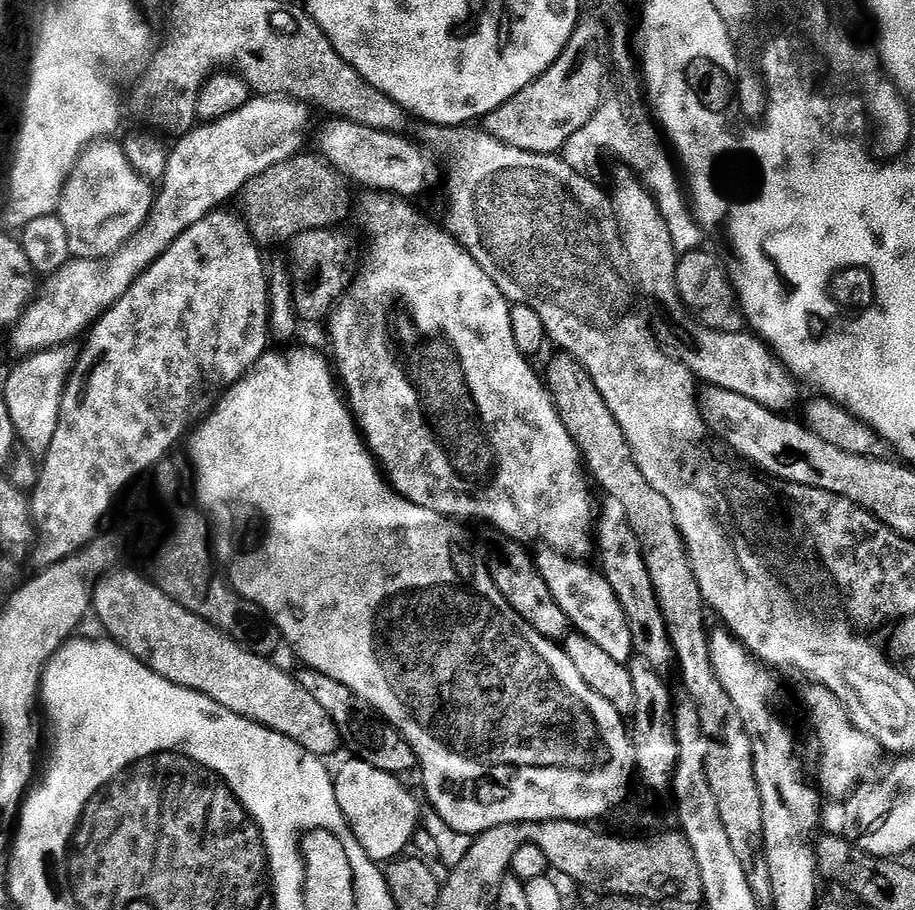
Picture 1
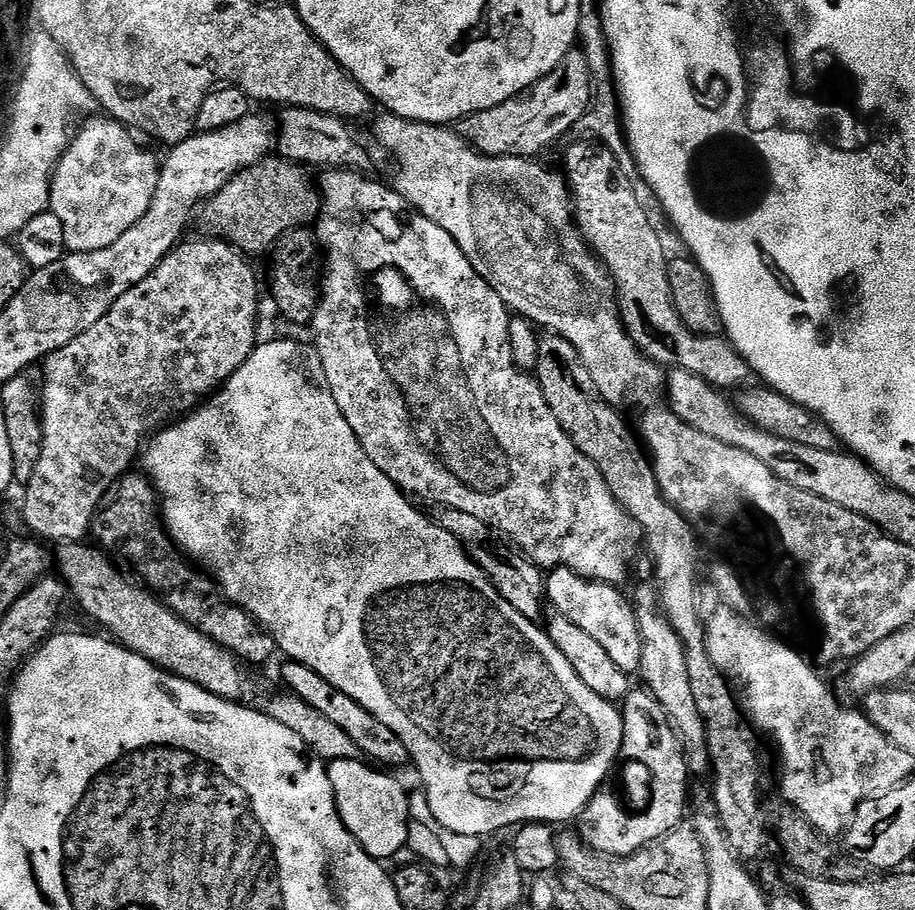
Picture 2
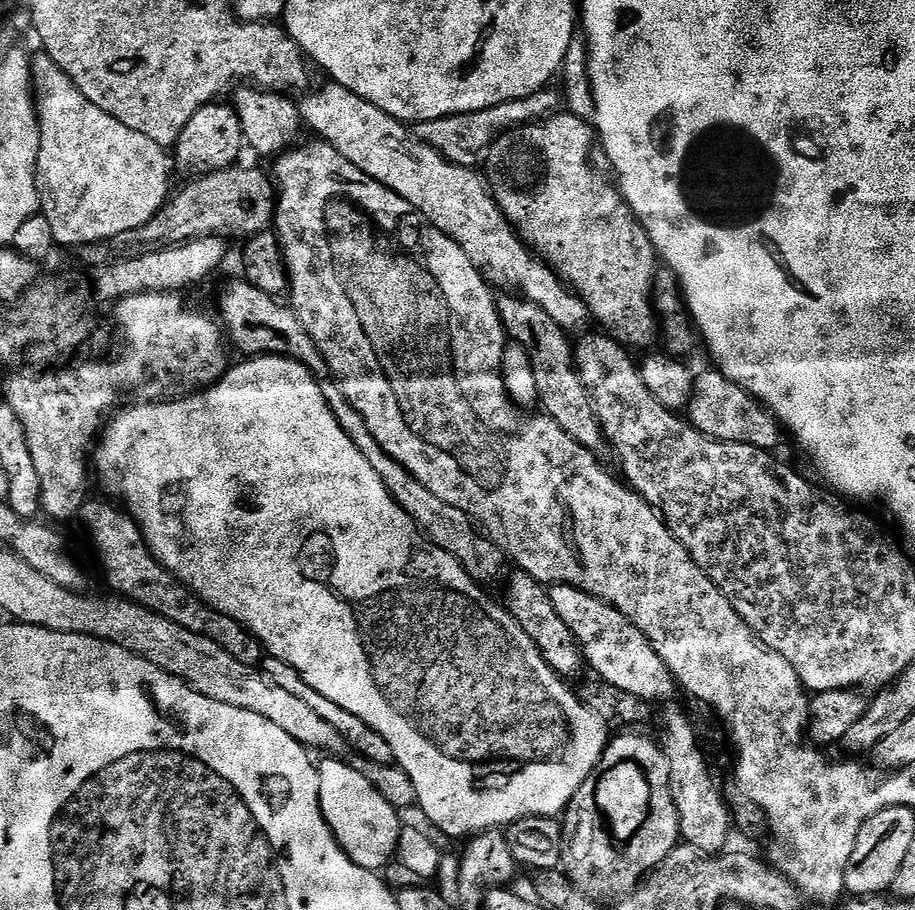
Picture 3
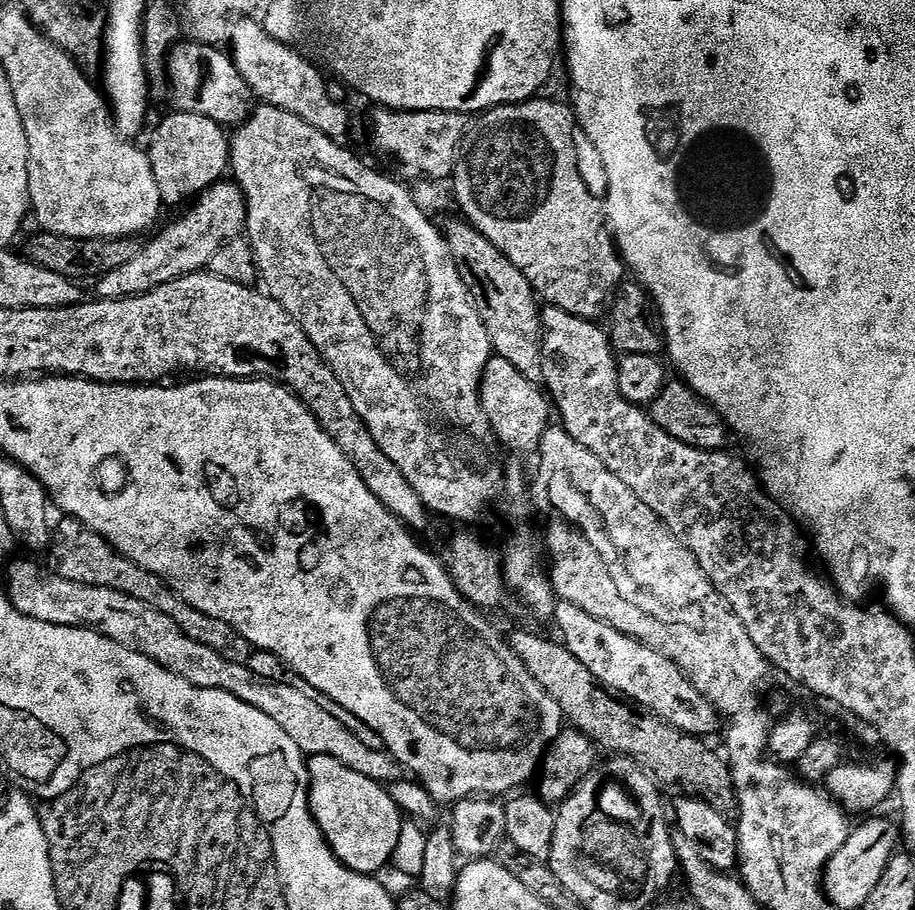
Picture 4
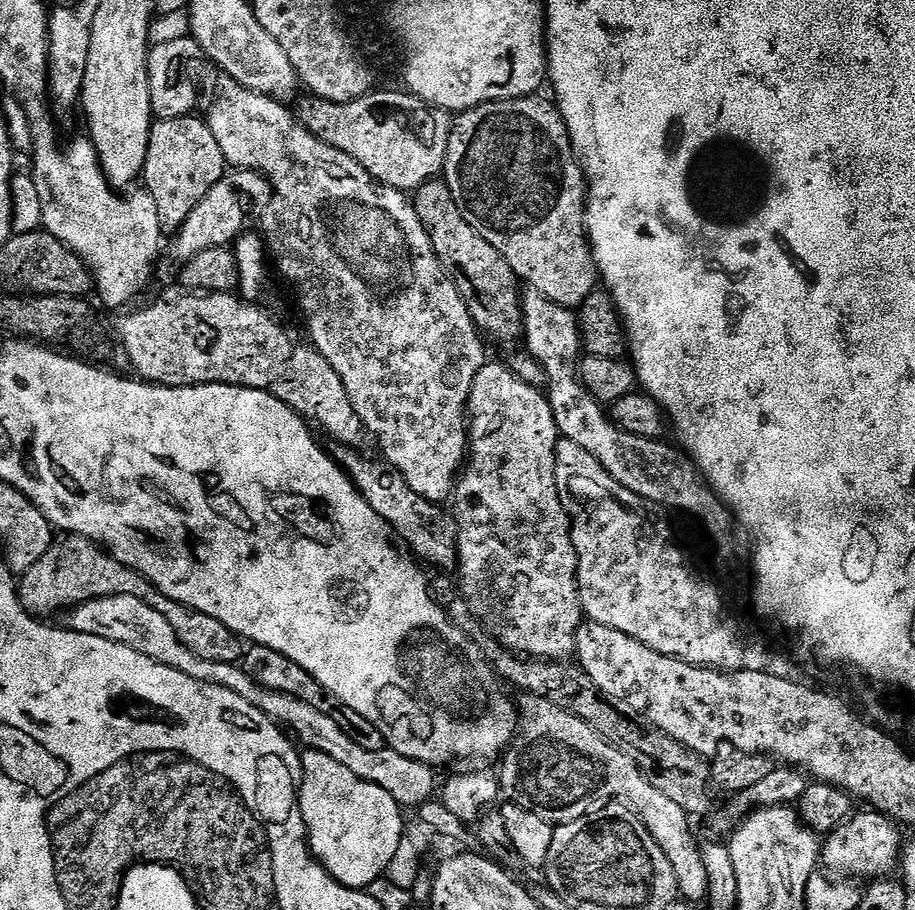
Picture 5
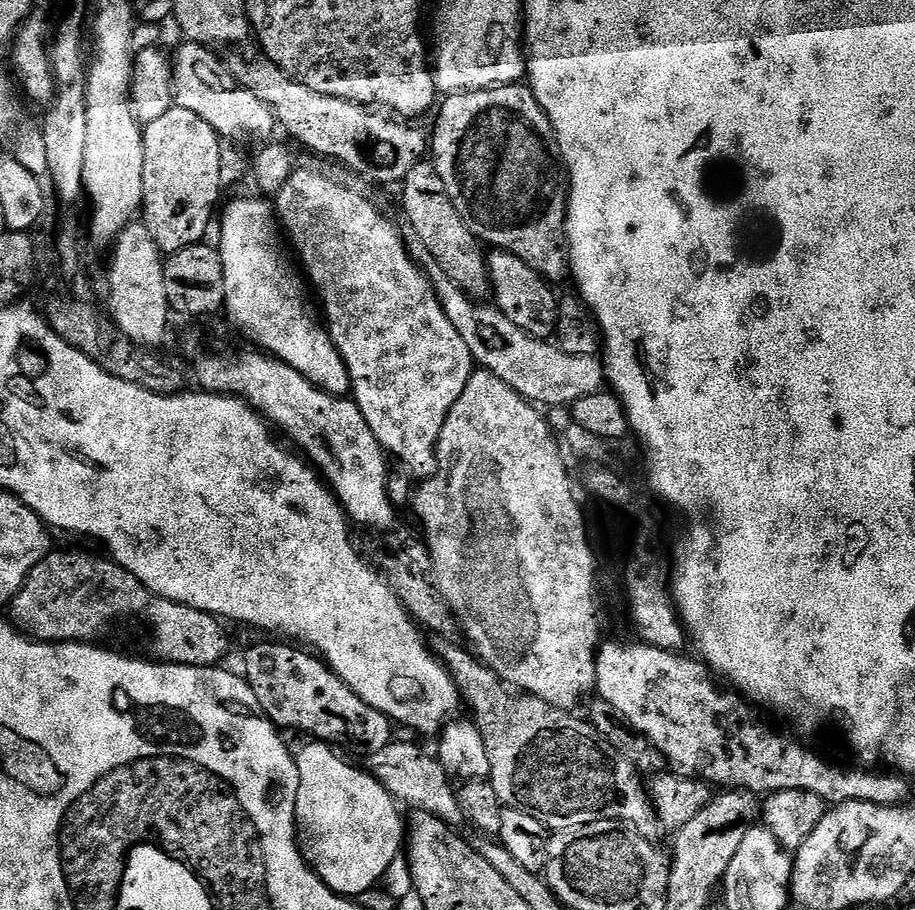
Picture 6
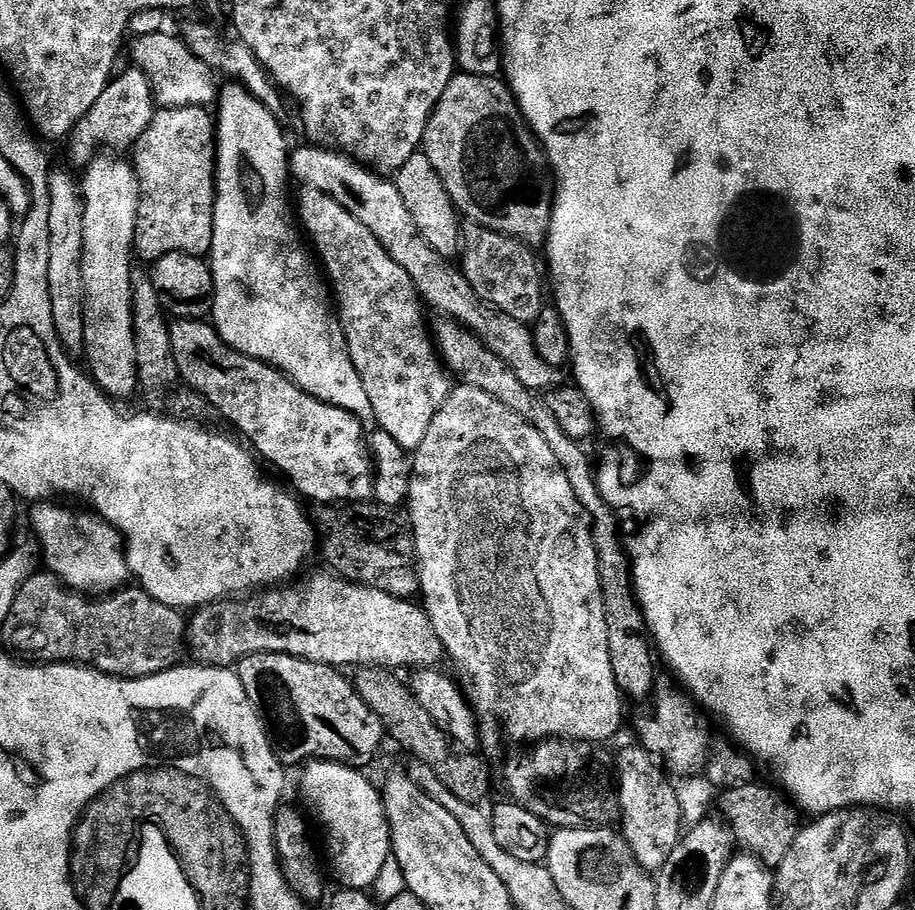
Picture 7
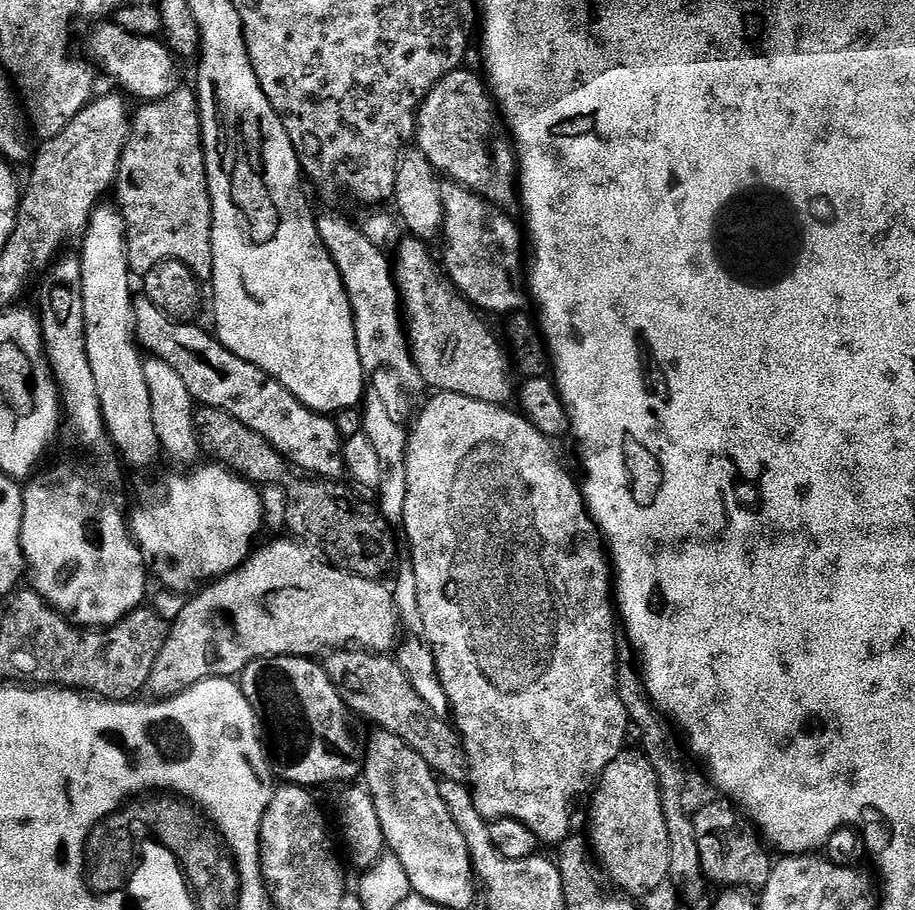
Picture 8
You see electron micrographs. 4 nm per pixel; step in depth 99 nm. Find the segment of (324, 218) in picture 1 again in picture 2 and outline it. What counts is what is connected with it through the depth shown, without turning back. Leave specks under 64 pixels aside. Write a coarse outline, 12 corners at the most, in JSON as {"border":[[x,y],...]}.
{"border":[[259,160],[200,205],[209,237],[245,257],[311,225],[301,165]]}

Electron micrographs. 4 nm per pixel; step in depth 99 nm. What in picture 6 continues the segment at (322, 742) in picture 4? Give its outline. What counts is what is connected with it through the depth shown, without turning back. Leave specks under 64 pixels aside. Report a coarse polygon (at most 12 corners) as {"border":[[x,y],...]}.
{"border":[[394,740],[364,766],[399,803],[465,823],[435,755]]}

